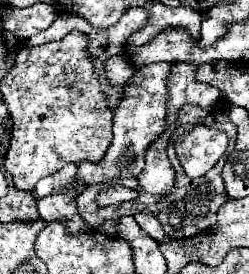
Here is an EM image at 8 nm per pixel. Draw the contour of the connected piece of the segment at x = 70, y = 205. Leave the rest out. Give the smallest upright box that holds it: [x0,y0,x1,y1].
[37,190,87,234]

